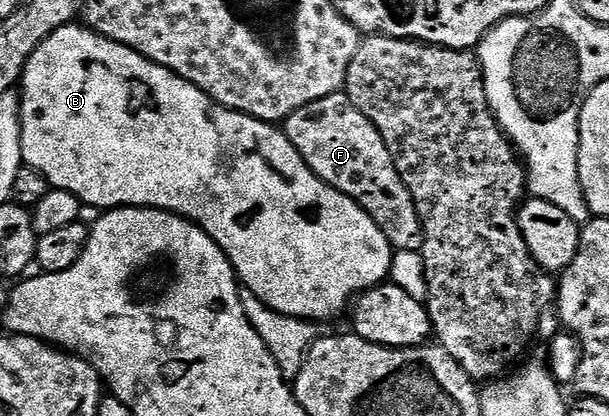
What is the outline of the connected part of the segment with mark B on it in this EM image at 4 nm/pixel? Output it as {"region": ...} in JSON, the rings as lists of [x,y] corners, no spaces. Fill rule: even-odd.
{"region":[[[69,24],[55,30],[42,45],[30,56],[22,75],[22,97],[20,99],[20,119],[22,120],[22,152],[24,165],[33,166],[42,176],[46,176],[49,187],[65,190],[80,199],[85,207],[97,206],[97,211],[107,212],[126,206],[143,206],[157,210],[167,210],[169,214],[179,214],[195,226],[202,227],[222,248],[236,270],[237,279],[243,289],[254,292],[262,304],[274,308],[295,318],[336,318],[349,309],[357,296],[381,285],[392,273],[392,255],[394,253],[386,236],[374,224],[371,216],[350,196],[338,192],[326,184],[302,160],[298,148],[290,144],[279,125],[251,118],[249,114],[240,114],[236,110],[227,110],[218,106],[208,94],[204,94],[194,84],[179,78],[173,70],[154,64],[146,56],[134,52],[134,48],[118,44],[106,36],[89,30],[84,24]]]}

